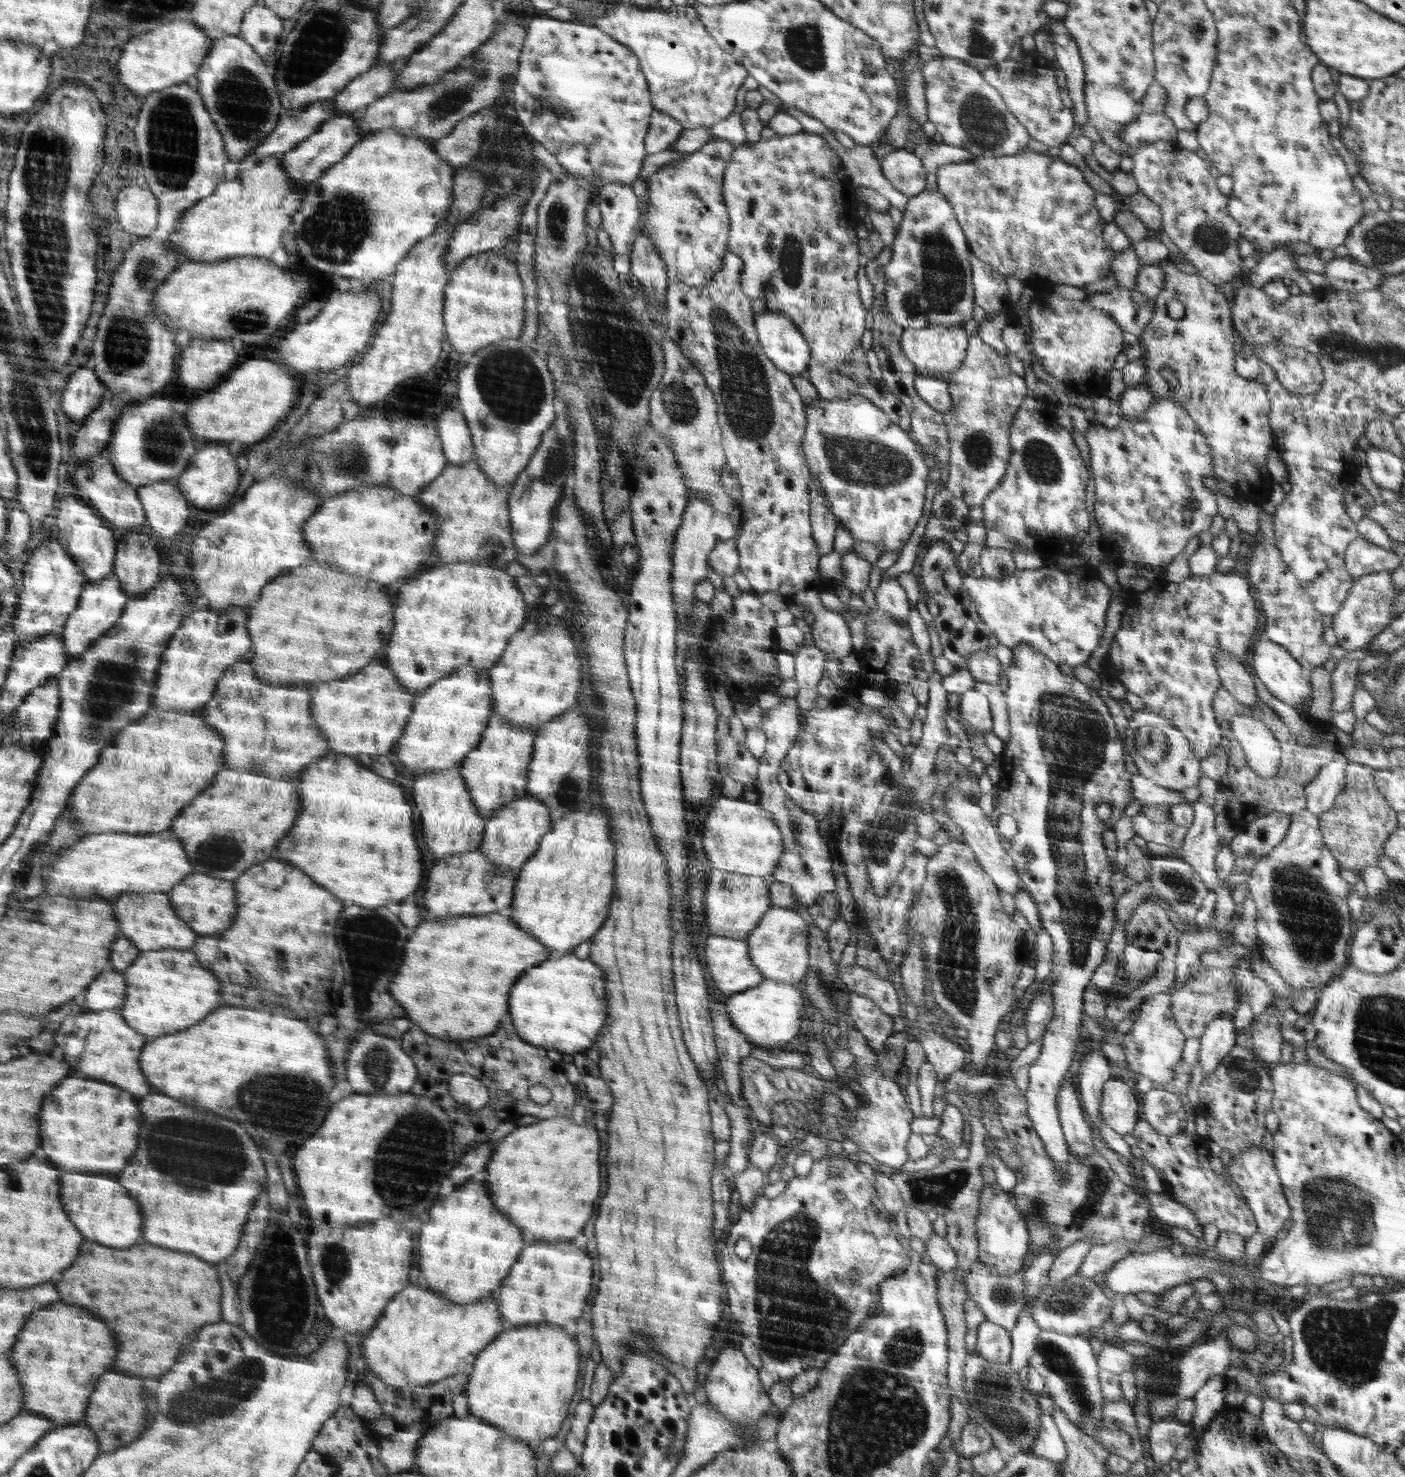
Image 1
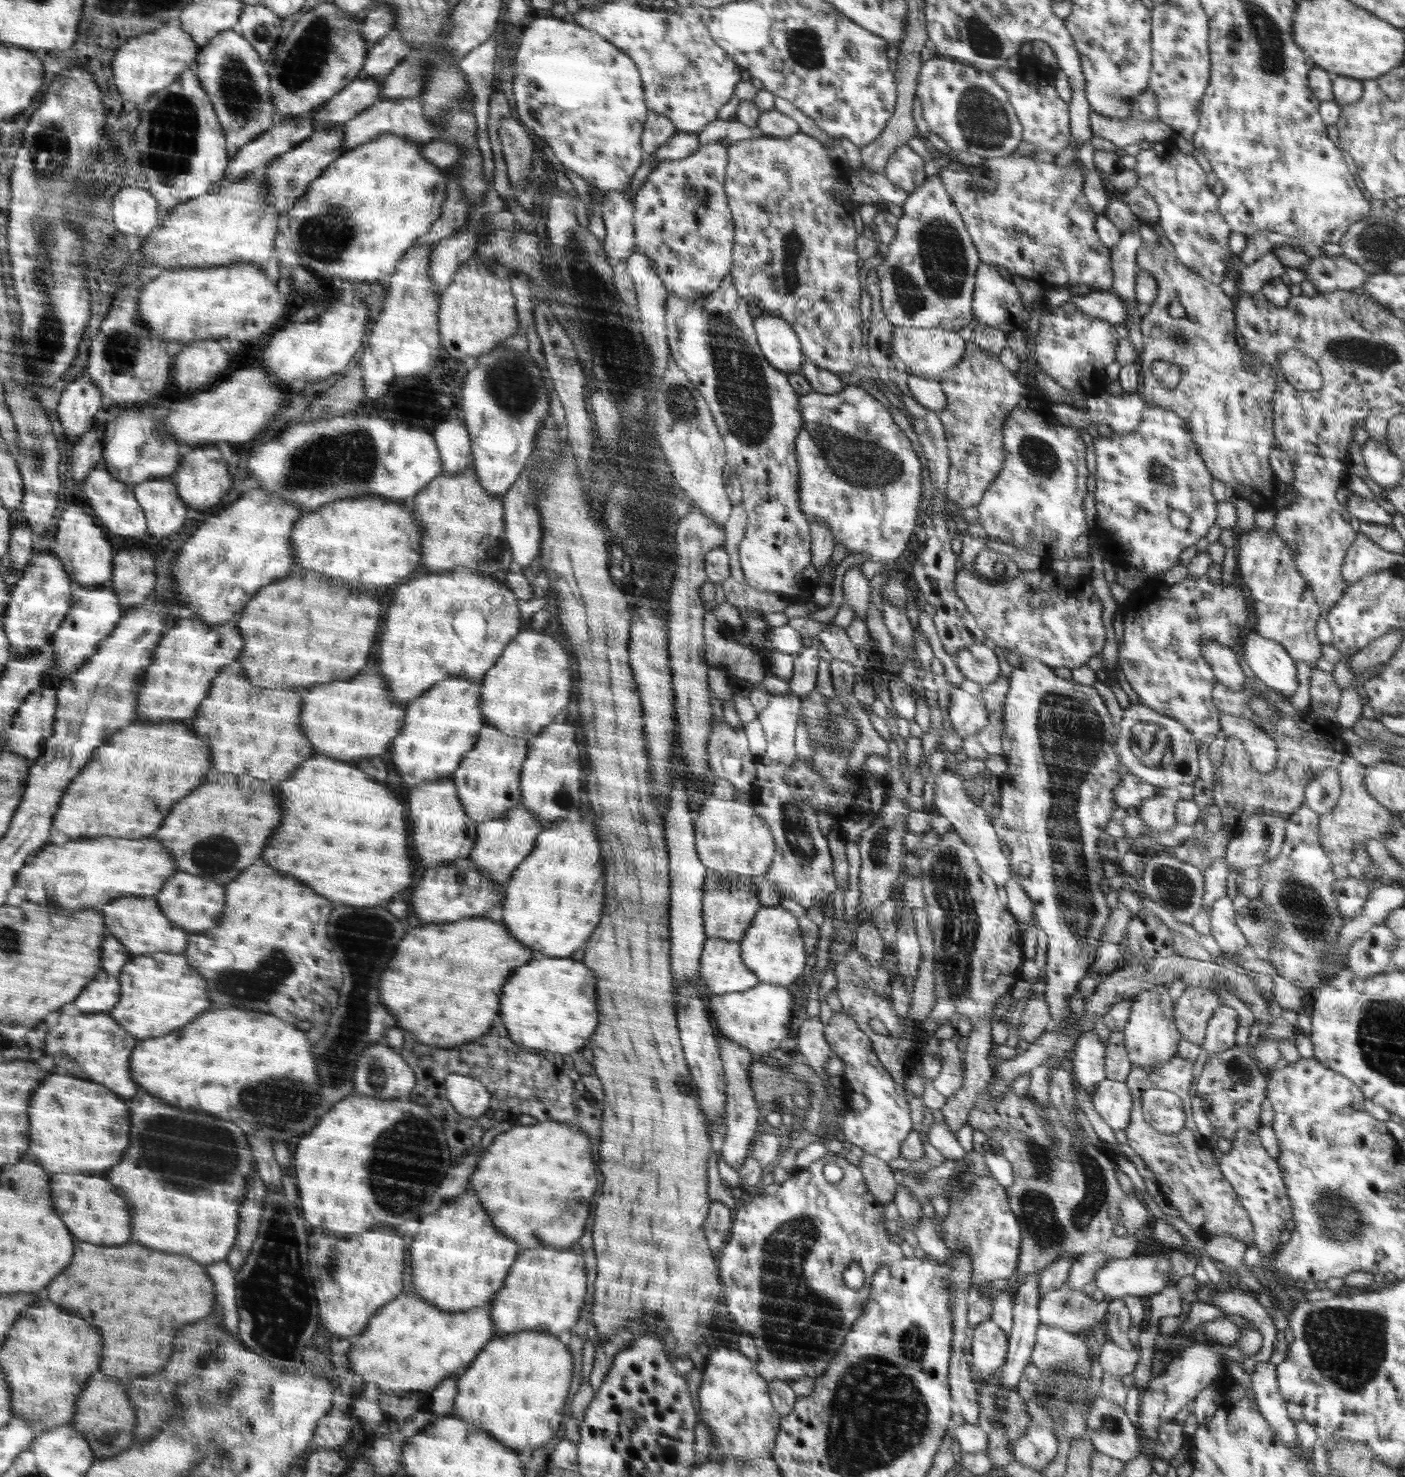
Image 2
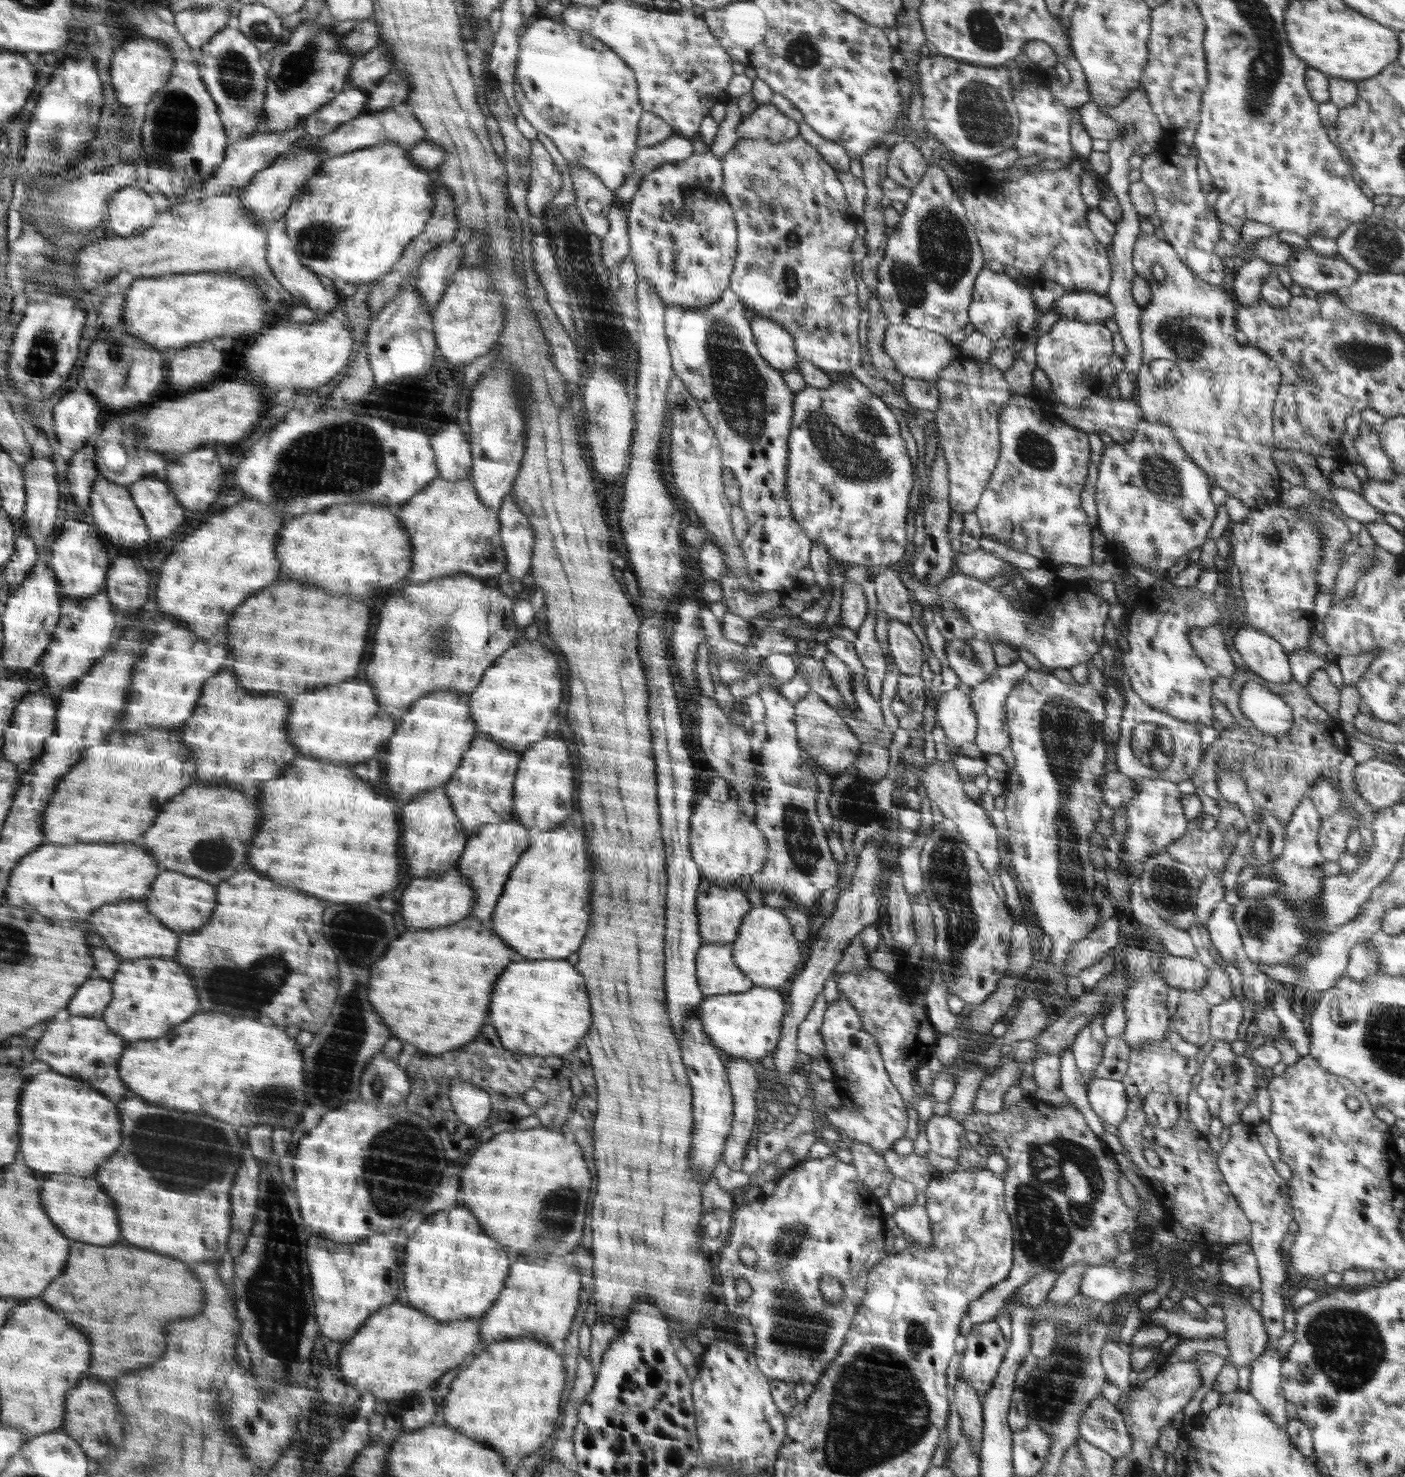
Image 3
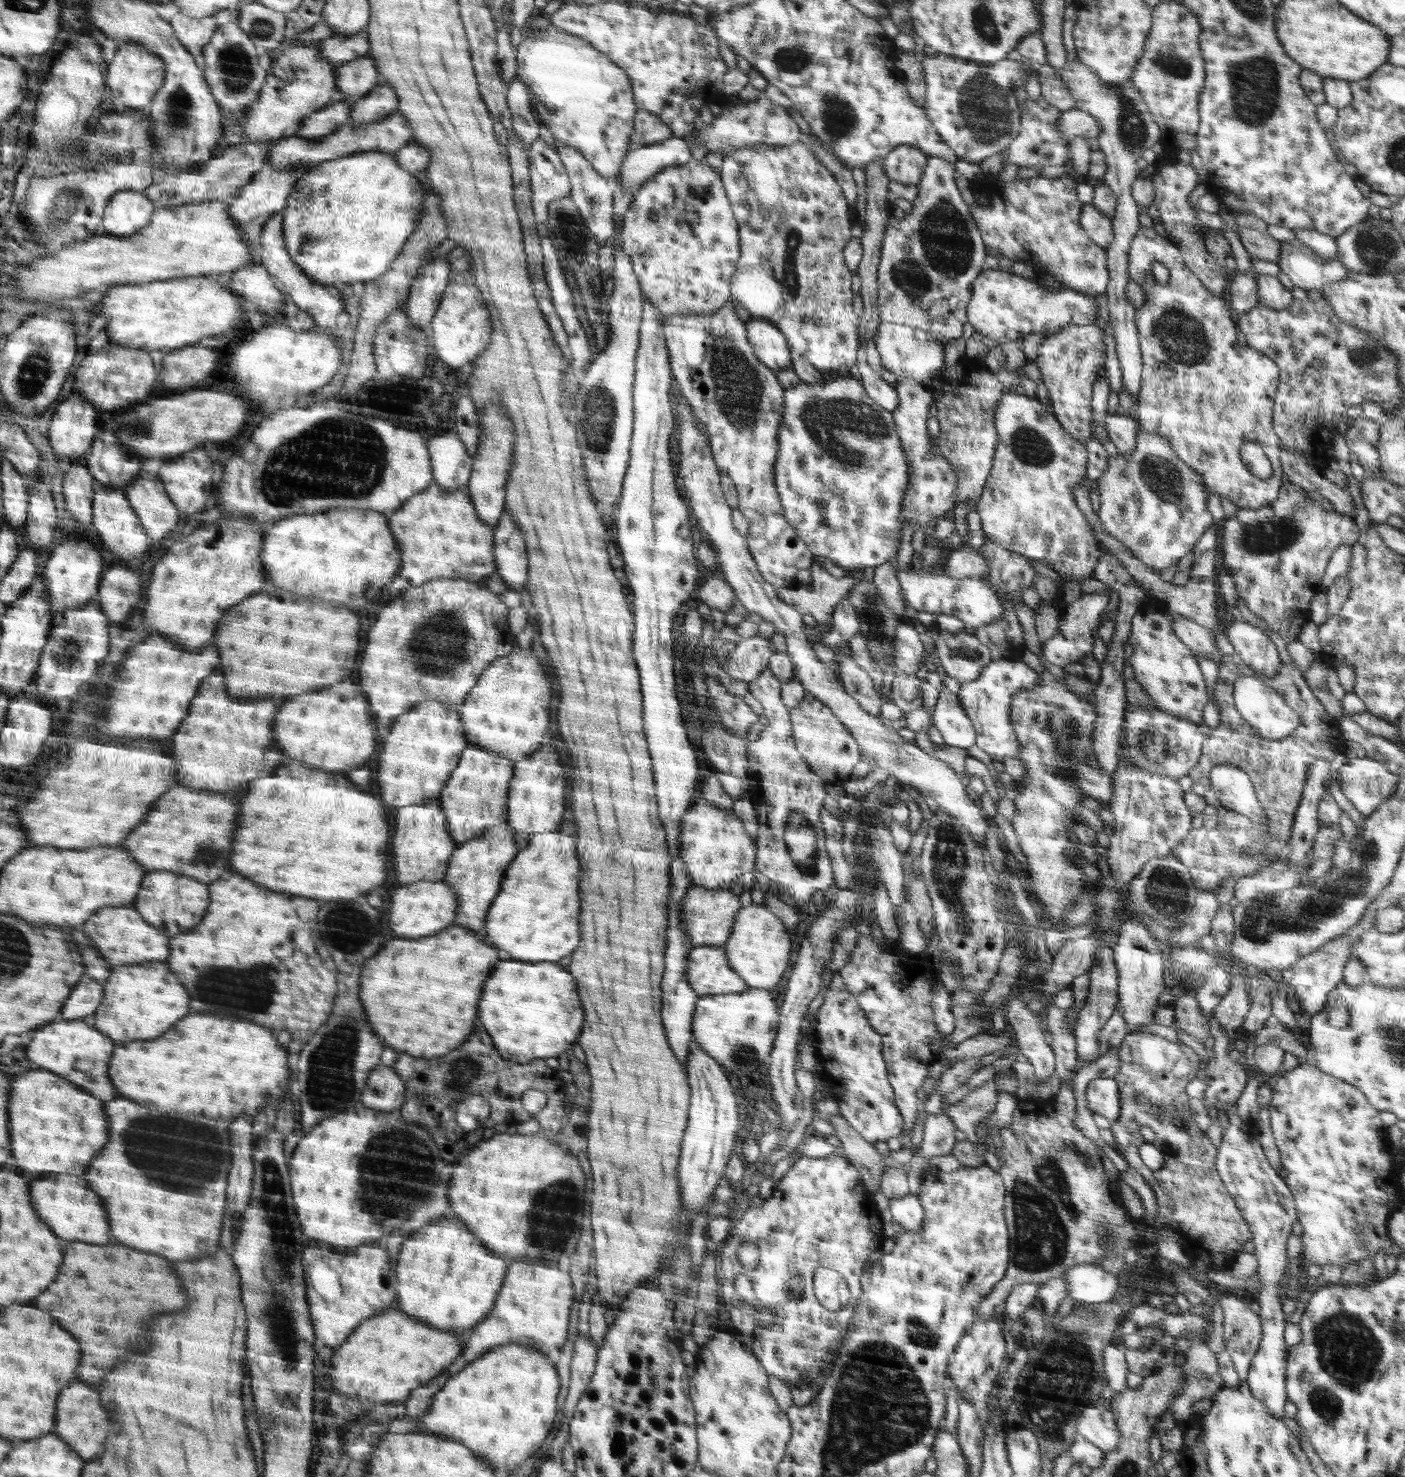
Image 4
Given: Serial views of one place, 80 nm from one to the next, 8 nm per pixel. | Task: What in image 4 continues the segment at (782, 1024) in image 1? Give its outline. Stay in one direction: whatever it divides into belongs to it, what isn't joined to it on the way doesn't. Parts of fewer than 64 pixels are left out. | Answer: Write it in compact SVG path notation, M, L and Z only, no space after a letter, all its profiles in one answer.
M748 988L742 993L700 997L692 1017L691 1031L699 1046L732 1075L732 1082L738 1087L751 1080L756 1068L765 1068L764 1060L777 1037L778 1017L774 996L768 989Z

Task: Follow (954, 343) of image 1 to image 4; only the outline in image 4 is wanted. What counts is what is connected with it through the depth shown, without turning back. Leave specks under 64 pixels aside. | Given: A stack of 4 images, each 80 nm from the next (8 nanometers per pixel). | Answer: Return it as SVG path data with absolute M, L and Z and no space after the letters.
M882 321L877 326L877 335L874 339L882 366L898 379L910 378L928 383L934 377L938 377L945 367L947 344L926 331L902 323Z

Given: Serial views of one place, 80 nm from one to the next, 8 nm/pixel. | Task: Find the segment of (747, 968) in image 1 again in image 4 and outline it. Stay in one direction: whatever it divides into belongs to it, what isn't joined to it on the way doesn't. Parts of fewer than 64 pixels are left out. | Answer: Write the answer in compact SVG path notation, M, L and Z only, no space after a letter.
M722 946L692 947L685 967L688 984L700 997L742 993L749 988L743 976L729 967Z

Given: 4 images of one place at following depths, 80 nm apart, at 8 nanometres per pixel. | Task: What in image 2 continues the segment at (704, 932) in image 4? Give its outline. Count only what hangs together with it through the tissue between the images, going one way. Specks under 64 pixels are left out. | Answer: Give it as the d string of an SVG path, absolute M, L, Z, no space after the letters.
M707 871L703 886L703 925L707 938L721 938L739 942L743 934L752 926L756 914L763 908L757 897L759 879L738 877L732 874L716 874Z

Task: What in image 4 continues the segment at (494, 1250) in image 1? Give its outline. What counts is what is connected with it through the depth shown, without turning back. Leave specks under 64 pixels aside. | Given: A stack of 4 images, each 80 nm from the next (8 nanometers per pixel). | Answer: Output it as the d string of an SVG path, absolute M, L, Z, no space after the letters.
M442 1215L432 1224L423 1226L422 1230L414 1233L414 1236L408 1236L401 1245L396 1269L399 1288L394 1306L400 1311L408 1312L408 1315L419 1322L427 1322L438 1330L463 1334L463 1338L467 1340L474 1327L493 1310L492 1306L495 1306L494 1302L498 1301L499 1296L496 1290L502 1290L505 1284L502 1282L507 1274L504 1258L500 1258L486 1246L479 1236L472 1235L467 1226L455 1216L445 1218Z

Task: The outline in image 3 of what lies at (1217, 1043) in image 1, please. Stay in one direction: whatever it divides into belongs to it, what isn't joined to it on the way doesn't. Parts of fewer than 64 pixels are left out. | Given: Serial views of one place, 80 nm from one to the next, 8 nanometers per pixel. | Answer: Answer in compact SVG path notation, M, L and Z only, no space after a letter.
M1235 997L1213 1006L1209 1020L1211 1040L1226 1044L1234 1042L1242 1018L1242 1004Z

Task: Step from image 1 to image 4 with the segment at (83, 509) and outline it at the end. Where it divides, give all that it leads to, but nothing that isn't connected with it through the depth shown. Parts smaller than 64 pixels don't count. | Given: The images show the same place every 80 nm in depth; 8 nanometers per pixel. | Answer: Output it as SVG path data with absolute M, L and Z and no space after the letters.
M69 536L62 543L54 546L52 555L44 567L44 578L48 583L48 593L50 593L54 614L65 610L78 610L96 597L103 578L102 564L104 564L104 558L100 556L100 552L90 542L78 540L78 537Z

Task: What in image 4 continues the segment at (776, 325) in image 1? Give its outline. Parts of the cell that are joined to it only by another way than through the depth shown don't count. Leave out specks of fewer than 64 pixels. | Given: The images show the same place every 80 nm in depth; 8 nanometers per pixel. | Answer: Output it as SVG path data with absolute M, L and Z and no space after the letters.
M751 318L746 322L748 339L760 362L774 370L792 365L791 346L786 335L767 319Z

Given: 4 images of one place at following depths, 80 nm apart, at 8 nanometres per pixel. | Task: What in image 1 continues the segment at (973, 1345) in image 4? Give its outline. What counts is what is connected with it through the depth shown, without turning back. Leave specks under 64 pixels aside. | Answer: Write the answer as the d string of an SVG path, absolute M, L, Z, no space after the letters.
M982 1322L976 1329L977 1341L975 1352L984 1360L1008 1364L1011 1359L1011 1336L1009 1330L993 1324Z

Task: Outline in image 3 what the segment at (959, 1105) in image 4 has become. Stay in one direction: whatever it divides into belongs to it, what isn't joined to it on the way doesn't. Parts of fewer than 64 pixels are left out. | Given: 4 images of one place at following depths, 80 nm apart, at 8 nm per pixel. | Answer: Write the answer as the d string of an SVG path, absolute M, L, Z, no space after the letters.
M1011 1057L1004 1059L995 1071L980 1083L972 1113L996 1114L1002 1109L1005 1092L1016 1083L1021 1073L1021 1062L1016 1062Z

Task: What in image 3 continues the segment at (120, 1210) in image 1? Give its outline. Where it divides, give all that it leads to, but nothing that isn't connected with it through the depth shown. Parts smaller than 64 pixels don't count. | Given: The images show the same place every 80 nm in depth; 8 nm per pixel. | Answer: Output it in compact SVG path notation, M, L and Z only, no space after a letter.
M54 1174L46 1176L46 1180L43 1178L42 1182L44 1210L55 1226L58 1226L68 1238L72 1238L72 1242L108 1246L122 1238L118 1232L120 1229L119 1218L116 1216L116 1200L104 1192L104 1187L96 1181L96 1178Z

